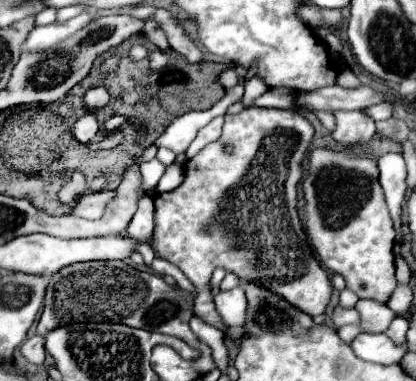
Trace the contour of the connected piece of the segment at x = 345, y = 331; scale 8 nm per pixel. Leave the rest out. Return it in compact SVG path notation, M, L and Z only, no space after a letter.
M360 299L356 303L356 309L360 311L362 317L362 325L346 325L336 329L338 337L348 345L356 335L360 333L384 333L386 327L390 325L390 321L396 317L394 311L390 311L386 305L380 305L378 301L368 301L368 299Z

